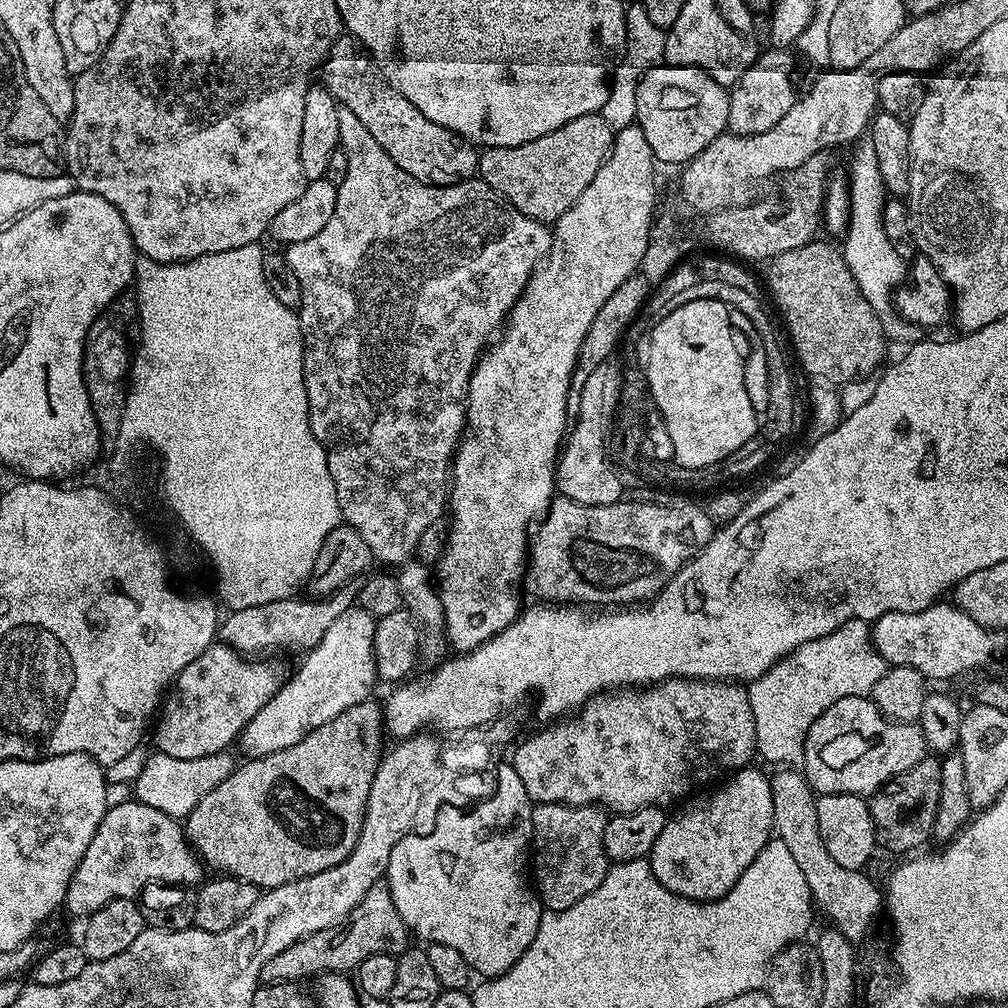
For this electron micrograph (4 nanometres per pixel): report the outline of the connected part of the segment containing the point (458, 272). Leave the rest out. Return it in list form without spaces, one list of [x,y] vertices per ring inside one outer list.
[[[338,107],[338,138],[340,139],[340,147],[346,150],[346,178],[342,178],[342,182],[336,189],[336,205],[334,206],[334,214],[330,218],[330,222],[326,222],[326,226],[322,226],[322,230],[318,230],[318,234],[314,234],[314,238],[306,238],[306,242],[294,242],[287,245],[286,255],[290,262],[290,270],[294,270],[298,282],[302,286],[302,302],[298,309],[300,318],[300,329],[304,335],[304,385],[308,391],[308,417],[310,418],[310,426],[314,438],[318,438],[318,442],[326,450],[328,455],[328,465],[330,466],[330,478],[334,478],[334,486],[338,494],[338,506],[343,523],[349,524],[354,530],[358,530],[358,534],[362,534],[362,542],[366,542],[366,546],[370,546],[373,557],[377,561],[380,560],[384,564],[404,564],[409,559],[409,564],[404,564],[398,571],[396,581],[398,582],[398,590],[402,590],[402,607],[404,611],[412,615],[412,620],[416,624],[416,637],[420,639],[420,647],[418,649],[418,660],[421,665],[425,664],[425,669],[431,670],[445,659],[446,653],[446,637],[444,635],[444,611],[442,610],[442,602],[440,601],[439,591],[434,583],[433,573],[430,571],[429,565],[421,564],[420,561],[413,558],[420,539],[426,532],[427,528],[437,523],[440,515],[445,515],[446,505],[448,502],[448,493],[450,491],[450,473],[452,471],[452,458],[456,454],[456,446],[460,442],[461,436],[464,435],[464,426],[466,423],[466,409],[468,407],[468,383],[472,377],[472,371],[476,369],[477,362],[480,361],[480,354],[488,347],[490,341],[503,329],[512,308],[518,302],[518,298],[524,292],[524,288],[528,285],[528,279],[532,277],[532,273],[540,267],[542,261],[547,257],[549,250],[552,248],[552,233],[549,225],[542,220],[535,220],[526,214],[522,214],[513,204],[509,204],[504,197],[479,178],[464,180],[460,184],[451,184],[450,186],[434,186],[426,182],[418,182],[418,178],[410,178],[410,174],[406,174],[406,170],[402,170],[402,166],[398,166],[398,162],[394,162],[394,158],[390,158],[390,154],[386,154],[386,150],[382,150],[382,146],[378,146],[376,141],[370,134],[370,130],[366,130],[366,126],[362,126],[361,120],[353,114],[352,111]]]

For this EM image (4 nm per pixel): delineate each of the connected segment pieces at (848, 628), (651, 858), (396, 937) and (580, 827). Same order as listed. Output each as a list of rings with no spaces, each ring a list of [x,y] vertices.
[[[850,618],[830,635],[796,648],[771,667],[762,678],[747,685],[750,706],[754,713],[759,757],[774,762],[773,765],[776,766],[801,765],[804,761],[805,738],[817,718],[842,698],[868,696],[887,669],[888,665],[871,642],[871,625],[860,619]]]
[[[749,766],[740,769],[739,772],[733,772],[727,777],[726,782],[721,783],[717,792],[709,794],[705,800],[689,799],[684,809],[677,816],[669,815],[662,826],[662,834],[658,834],[658,842],[654,842],[652,853],[646,857],[648,864],[654,870],[654,878],[658,878],[658,882],[662,882],[662,886],[666,886],[666,890],[670,890],[674,894],[678,894],[682,898],[690,898],[691,900],[720,900],[732,889],[734,882],[738,882],[738,878],[742,878],[744,871],[754,862],[754,858],[758,858],[758,854],[768,845],[768,841],[773,839],[774,829],[774,794],[772,793],[772,781],[769,773],[766,771],[759,772],[756,766]]]
[[[381,882],[370,886],[370,890],[366,890],[362,902],[358,902],[358,906],[350,910],[350,914],[342,923],[326,926],[312,936],[305,936],[304,939],[294,942],[294,946],[282,950],[282,954],[278,954],[264,966],[264,976],[276,982],[300,982],[303,981],[303,976],[310,975],[311,977],[313,974],[325,972],[348,974],[355,970],[363,960],[370,958],[370,954],[390,954],[397,957],[402,955],[409,946],[410,933],[406,922],[402,922],[402,914],[398,914],[398,906],[394,906],[394,898],[390,894],[387,883]]]
[[[536,804],[532,809],[532,843],[530,845],[530,872],[540,903],[547,911],[561,912],[574,902],[586,898],[607,874],[610,861],[604,849],[604,831],[609,813],[598,804]]]

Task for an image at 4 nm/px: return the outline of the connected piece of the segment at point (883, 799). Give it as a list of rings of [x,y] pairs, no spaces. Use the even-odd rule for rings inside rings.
[[[929,754],[909,772],[898,774],[884,787],[873,792],[868,809],[874,818],[876,839],[881,849],[888,852],[908,852],[932,840],[934,814],[938,814],[938,794],[942,794],[941,757]]]

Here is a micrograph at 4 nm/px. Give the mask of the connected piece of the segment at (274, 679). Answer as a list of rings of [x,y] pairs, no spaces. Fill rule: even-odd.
[[[223,642],[213,643],[212,647],[207,648],[186,670],[182,670],[172,681],[170,691],[163,701],[162,707],[158,712],[156,724],[156,745],[155,751],[162,754],[170,754],[170,758],[206,758],[210,754],[218,754],[231,749],[232,743],[237,743],[238,737],[243,733],[244,727],[274,698],[274,694],[286,679],[286,671],[280,664],[271,664],[268,658],[249,658],[228,647]]]

